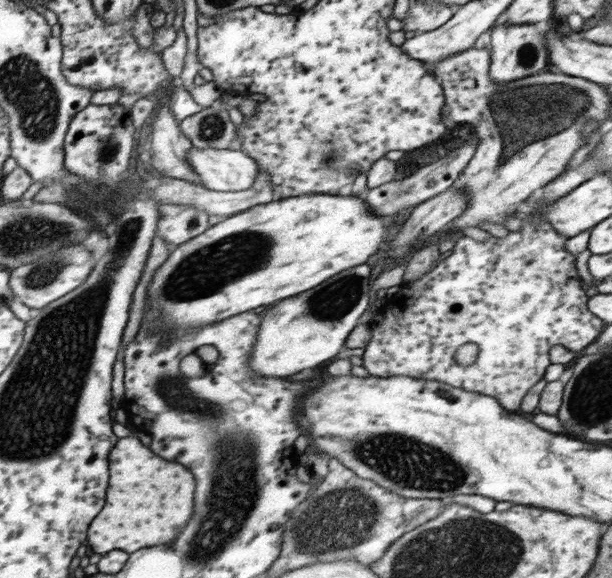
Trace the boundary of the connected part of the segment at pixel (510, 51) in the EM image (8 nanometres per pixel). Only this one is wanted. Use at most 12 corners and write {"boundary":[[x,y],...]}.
{"boundary":[[492,28],[492,80],[508,84],[547,66],[547,32]]}

